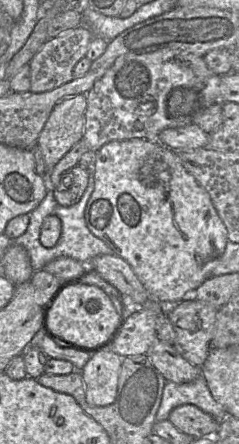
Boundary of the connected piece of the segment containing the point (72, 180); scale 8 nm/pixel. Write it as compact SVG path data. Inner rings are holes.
M77 165L62 172L60 183L54 185L53 194L57 204L69 207L83 196L89 181L89 171Z

